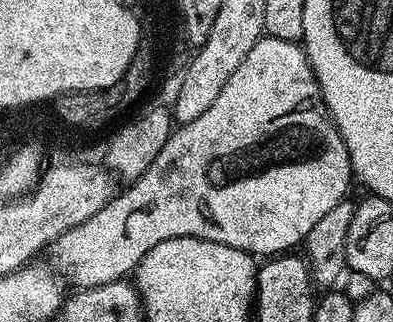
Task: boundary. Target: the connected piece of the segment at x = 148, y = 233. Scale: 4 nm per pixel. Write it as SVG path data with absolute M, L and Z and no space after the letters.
M266 35L258 39L256 45L252 45L252 49L248 49L248 57L244 57L244 61L240 61L240 66L236 68L236 73L232 73L232 77L228 77L228 85L224 85L224 89L220 89L220 97L216 97L216 101L212 101L212 105L208 105L208 109L204 109L204 113L200 113L200 117L196 117L196 121L183 123L171 132L170 139L157 154L156 159L152 161L151 167L138 179L133 180L127 186L130 188L123 195L122 192L115 194L114 198L104 205L104 209L100 209L100 213L88 217L88 221L84 221L72 229L68 229L54 243L50 244L48 256L50 255L51 260L49 259L49 262L59 275L69 280L71 284L74 282L75 288L85 289L125 280L129 276L126 274L129 271L131 274L137 268L140 260L153 247L160 245L160 241L168 241L172 237L196 237L204 241L216 241L220 245L232 245L232 249L248 251L255 257L273 257L297 248L294 247L297 243L299 246L306 240L312 225L316 225L316 221L320 221L320 217L324 217L324 213L331 211L341 199L347 198L346 190L349 189L350 183L352 184L350 154L340 133L334 128L330 111L326 108L322 90L316 81L313 69L310 68L305 50L298 43L280 41L276 37Z

